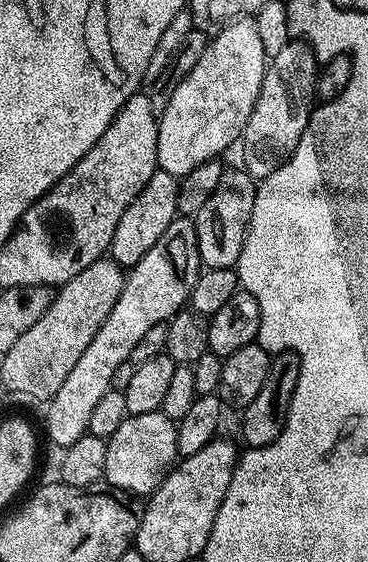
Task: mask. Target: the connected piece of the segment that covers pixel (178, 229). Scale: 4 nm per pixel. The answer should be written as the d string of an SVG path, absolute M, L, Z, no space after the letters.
M178 216L161 239L153 243L151 250L131 269L126 270L123 278L123 290L113 303L113 311L97 327L97 335L85 347L81 359L69 371L65 383L57 387L57 395L46 402L47 437L58 447L77 443L77 439L88 436L89 418L103 396L113 387L113 375L121 363L131 360L133 347L152 327L171 320L190 302L193 283L197 283L201 272L195 222L192 218Z

